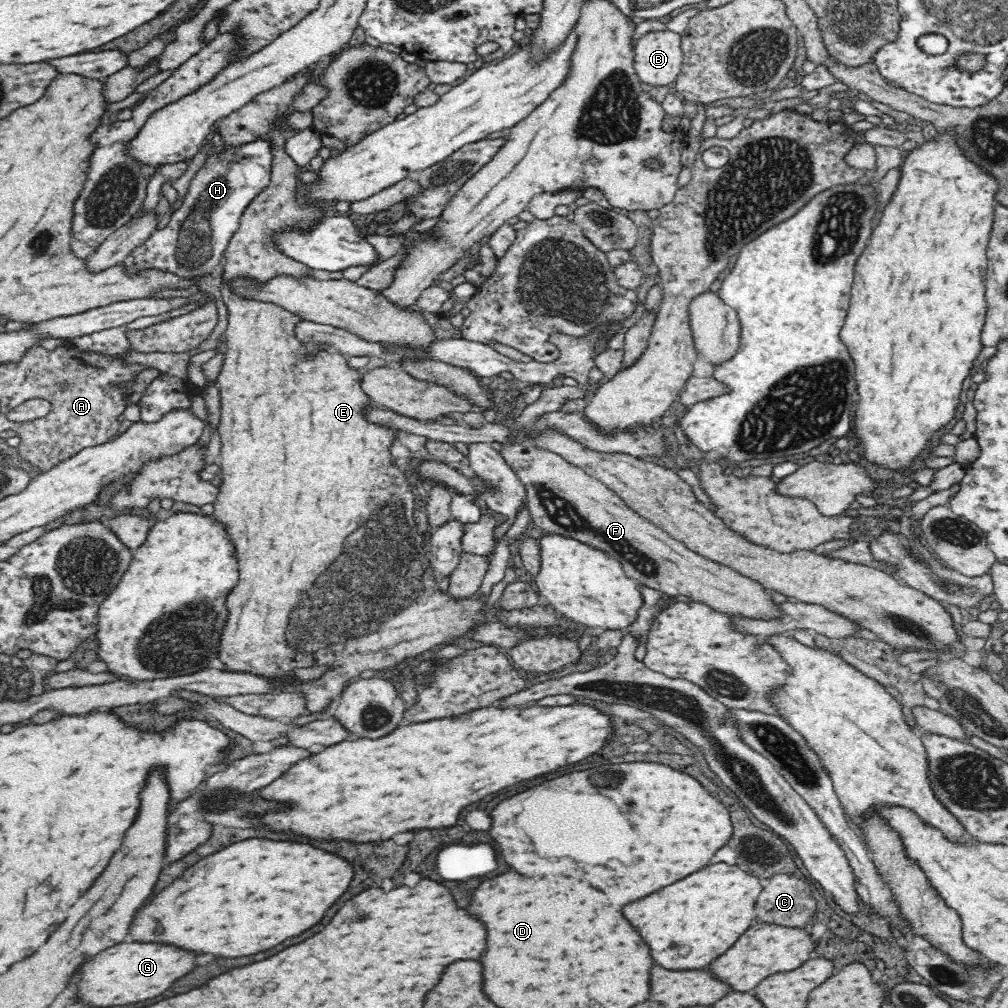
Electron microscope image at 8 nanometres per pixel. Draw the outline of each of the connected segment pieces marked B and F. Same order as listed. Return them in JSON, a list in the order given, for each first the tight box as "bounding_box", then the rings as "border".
[{"bounding_box":[633,29,683,87],"border":[[[669,29],[652,31],[636,41],[633,67],[640,82],[673,87],[683,61],[681,34]]]},{"bounding_box":[499,441,781,619],"border":[[[523,441],[522,443],[506,444],[499,450],[506,464],[516,473],[516,476],[527,490],[527,509],[532,520],[549,534],[567,536],[600,551],[608,553],[620,561],[628,577],[639,585],[660,591],[669,597],[679,594],[689,596],[693,601],[707,604],[708,607],[730,615],[740,615],[752,619],[781,617],[779,605],[772,601],[768,592],[759,582],[732,570],[730,567],[708,560],[705,556],[686,548],[683,542],[674,540],[671,535],[658,528],[654,523],[634,512],[612,489],[602,484],[600,480],[586,474],[581,468],[570,464],[555,452],[540,448]]]}]

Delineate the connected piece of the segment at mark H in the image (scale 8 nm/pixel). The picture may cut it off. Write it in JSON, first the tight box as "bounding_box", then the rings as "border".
{"bounding_box":[122,139,272,299],"border":[[[256,139],[239,147],[228,147],[219,155],[209,156],[190,180],[183,205],[172,213],[168,226],[152,233],[136,251],[124,258],[122,266],[131,276],[136,276],[142,270],[157,270],[195,282],[188,290],[162,288],[150,297],[171,299],[196,296],[200,292],[198,282],[206,274],[212,274],[216,268],[223,266],[227,245],[238,231],[247,207],[268,186],[272,168],[272,148],[268,139]]]}

